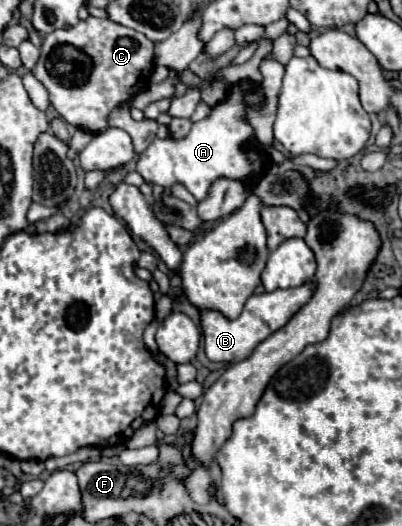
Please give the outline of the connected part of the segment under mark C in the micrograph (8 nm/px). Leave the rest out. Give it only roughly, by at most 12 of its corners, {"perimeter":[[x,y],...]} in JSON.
{"perimeter":[[89,16],[31,72],[63,120],[107,130],[149,84],[141,32]]}

